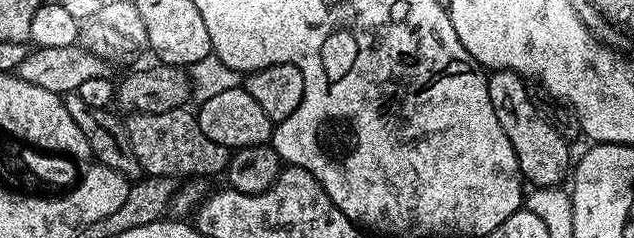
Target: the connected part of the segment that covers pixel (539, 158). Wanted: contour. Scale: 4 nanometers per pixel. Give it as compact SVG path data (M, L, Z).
M495 71L488 76L488 81L491 109L495 109L495 117L499 117L499 125L503 125L503 133L507 133L515 149L524 182L533 183L529 185L534 188L558 186L571 167L570 144L548 123L539 107L537 111L522 76L513 71Z

